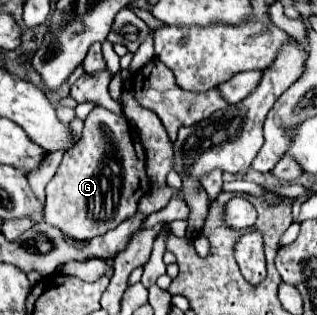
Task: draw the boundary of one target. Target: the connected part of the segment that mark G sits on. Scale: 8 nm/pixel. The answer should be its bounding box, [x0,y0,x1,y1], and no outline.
[46,106,150,240]

